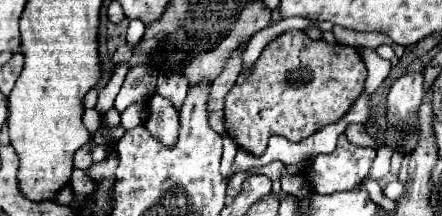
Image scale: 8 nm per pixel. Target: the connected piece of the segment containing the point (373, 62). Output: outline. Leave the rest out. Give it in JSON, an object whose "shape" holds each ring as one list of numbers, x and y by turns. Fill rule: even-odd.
{"shape":[[371,48,365,50,363,62,369,70,369,76,367,76,367,82,365,82,365,92,375,92,375,88,387,78,387,74,391,70,391,62,379,58]]}

